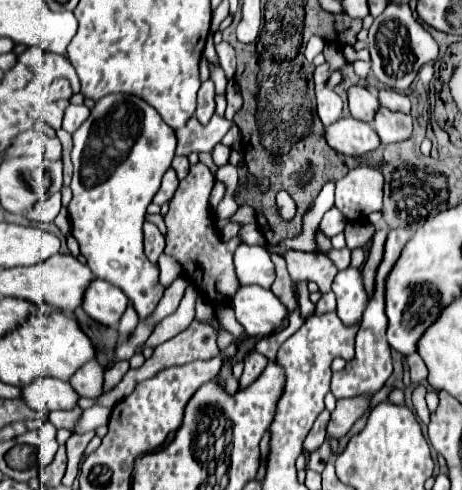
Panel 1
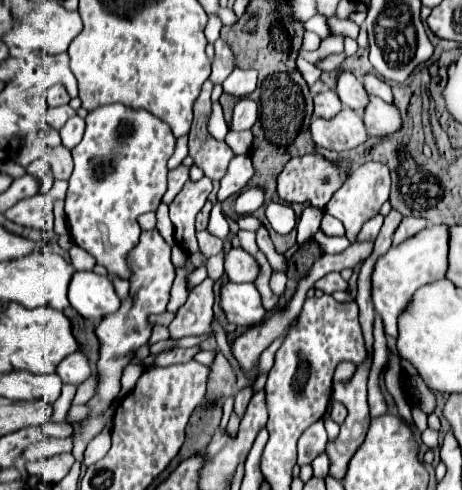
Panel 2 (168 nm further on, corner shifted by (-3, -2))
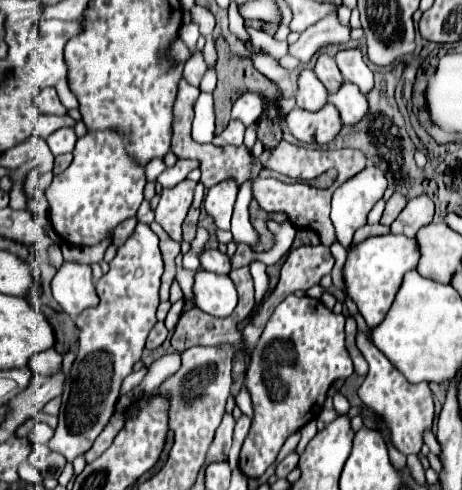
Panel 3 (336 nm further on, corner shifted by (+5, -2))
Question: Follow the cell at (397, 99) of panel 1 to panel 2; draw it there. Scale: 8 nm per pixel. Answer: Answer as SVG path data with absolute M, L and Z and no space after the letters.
M368 74L368 76L364 78L364 86L366 86L366 92L368 92L370 96L378 96L378 98L382 98L382 100L388 102L388 104L394 102L392 88L390 88L390 84L386 84L384 80L380 80L380 78Z

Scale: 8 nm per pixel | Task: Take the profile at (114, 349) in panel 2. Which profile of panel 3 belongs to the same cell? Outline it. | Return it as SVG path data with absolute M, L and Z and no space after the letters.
M138 222L134 232L130 234L130 238L118 248L114 260L110 262L110 272L104 274L96 282L96 292L100 298L98 306L84 310L76 320L76 326L80 332L78 352L76 352L76 360L74 360L70 376L68 376L68 390L62 394L62 406L60 406L60 414L58 414L56 434L48 442L48 448L60 452L68 462L74 462L74 458L82 456L86 450L92 448L92 442L96 440L100 430L104 430L104 426L108 424L108 420L114 414L122 382L128 374L132 374L132 366L142 356L146 336L152 330L152 326L156 324L156 306L160 302L158 290L160 290L162 272L164 272L164 262L162 262L162 254L158 248L158 236L150 230L148 224Z

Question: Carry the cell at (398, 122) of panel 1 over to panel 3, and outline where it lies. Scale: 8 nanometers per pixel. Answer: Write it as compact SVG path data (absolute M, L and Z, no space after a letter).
M344 80L336 94L328 94L328 104L336 106L342 124L356 124L368 114L366 96L352 86L352 82Z

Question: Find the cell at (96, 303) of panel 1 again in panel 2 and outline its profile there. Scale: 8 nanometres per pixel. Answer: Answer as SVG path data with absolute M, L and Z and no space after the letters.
M76 272L72 276L68 300L78 314L94 324L98 324L104 314L114 314L120 308L120 298L112 280L94 272Z

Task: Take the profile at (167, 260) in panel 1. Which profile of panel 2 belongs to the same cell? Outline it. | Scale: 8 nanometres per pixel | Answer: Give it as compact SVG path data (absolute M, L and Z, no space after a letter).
M186 262L186 266L182 266L182 268L176 268L176 278L174 278L174 284L170 290L170 302L168 302L170 312L176 312L186 302L186 298L188 298L186 278L192 270L194 270L194 266L190 262Z

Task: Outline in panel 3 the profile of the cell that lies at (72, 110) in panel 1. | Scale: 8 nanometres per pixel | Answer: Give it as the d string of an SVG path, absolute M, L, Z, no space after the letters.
M60 128L46 142L48 142L52 154L58 156L58 154L64 154L64 152L72 152L74 150L76 134L74 134L72 128Z

